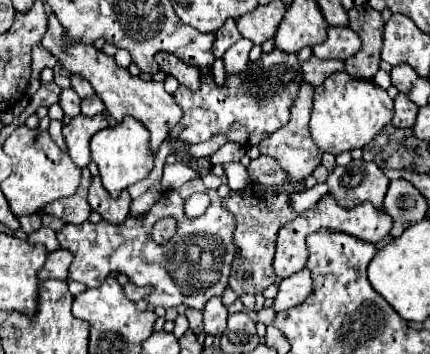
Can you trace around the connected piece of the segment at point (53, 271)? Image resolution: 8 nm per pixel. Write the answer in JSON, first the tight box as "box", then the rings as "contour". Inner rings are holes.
{"box":[38,249,74,281],"contour":[[[56,249],[56,251],[48,253],[44,267],[38,271],[38,279],[40,281],[66,279],[72,259],[74,259],[74,255],[70,251],[66,251],[66,249]]]}

